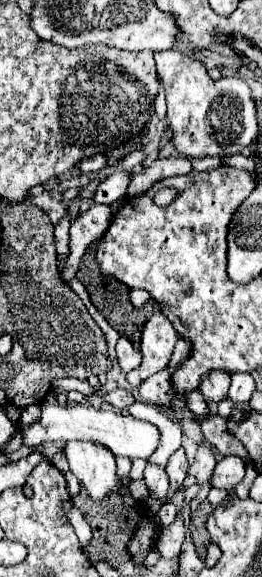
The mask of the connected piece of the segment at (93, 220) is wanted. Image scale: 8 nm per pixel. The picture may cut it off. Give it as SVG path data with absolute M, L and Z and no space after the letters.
M92 204L88 212L80 214L76 222L70 226L70 256L66 262L66 268L62 272L62 278L68 282L78 272L80 258L88 250L88 246L96 240L100 240L108 228L110 210L104 204Z

